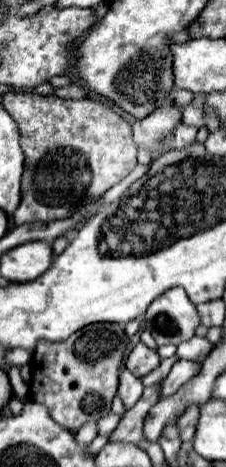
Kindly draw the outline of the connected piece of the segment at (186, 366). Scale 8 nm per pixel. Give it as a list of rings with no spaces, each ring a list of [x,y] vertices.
[[[189,360],[175,362],[171,372],[169,372],[169,376],[161,384],[161,396],[169,396],[169,394],[177,392],[179,386],[185,384],[187,380],[191,380],[193,376],[197,376],[197,372],[199,372],[199,364],[197,362],[189,362]]]

